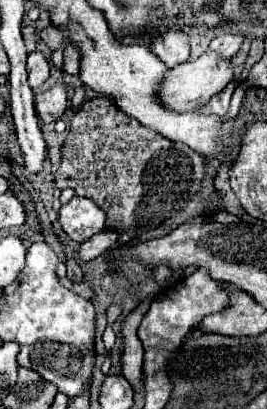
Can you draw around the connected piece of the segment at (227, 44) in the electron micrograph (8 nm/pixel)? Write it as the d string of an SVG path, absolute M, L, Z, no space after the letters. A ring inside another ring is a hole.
M239 32L237 34L223 34L215 40L211 40L209 50L217 52L217 56L225 56L225 60L233 60L241 48L241 42L243 42L243 36Z

